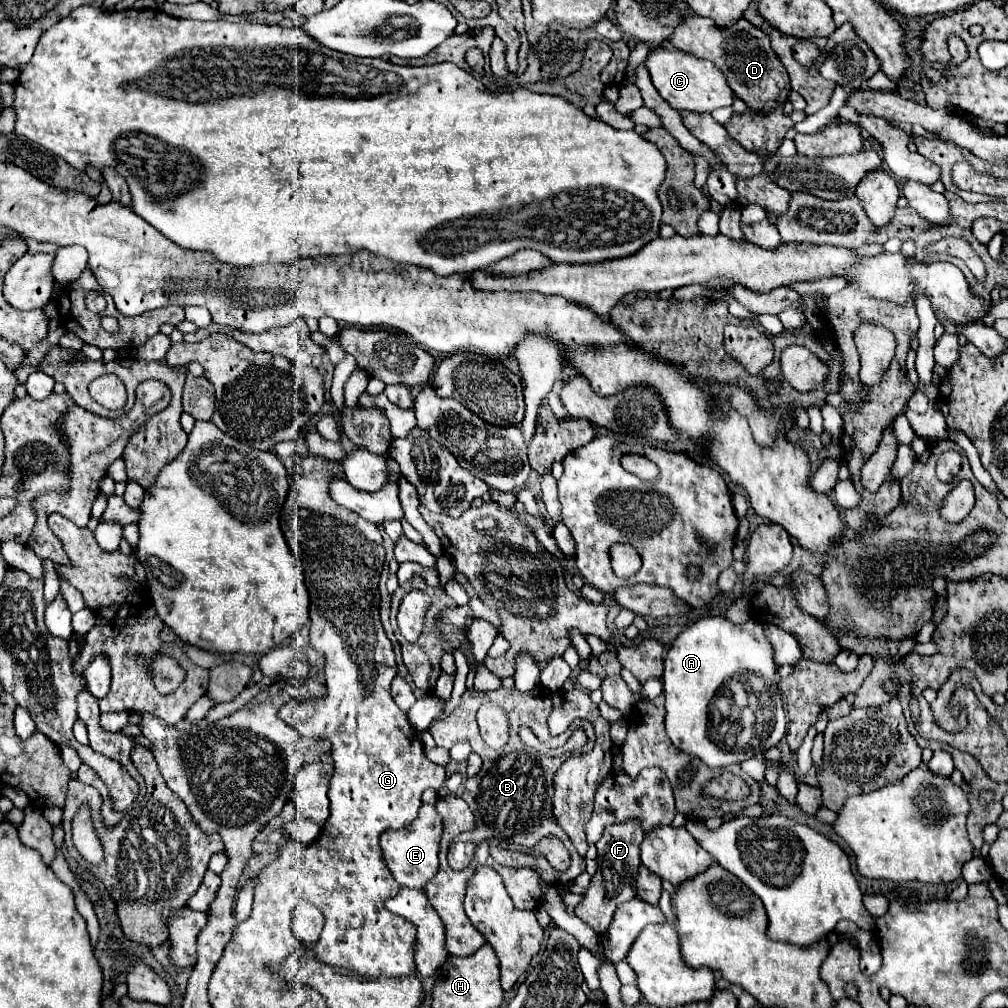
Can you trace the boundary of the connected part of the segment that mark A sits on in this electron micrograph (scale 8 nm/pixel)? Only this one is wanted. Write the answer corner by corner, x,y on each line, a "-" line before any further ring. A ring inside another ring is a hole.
722,616
702,618
678,634
665,656
662,676
665,728
672,744
682,752
700,758
710,768
740,764
776,746
788,730
788,718
782,706
780,690
774,682
776,664
772,656
774,652
764,636
764,626
756,620
748,620
746,624
732,624
-
736,674
752,674
752,686
744,682
744,690
748,694
746,722
730,724
726,730
718,730
714,726
712,738
708,720
710,700
716,696
720,682
734,678
-
736,754
740,754
740,758
736,758

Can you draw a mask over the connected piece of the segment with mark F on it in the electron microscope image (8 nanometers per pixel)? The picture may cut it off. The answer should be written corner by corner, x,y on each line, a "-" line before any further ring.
628,820
622,824
610,824
604,828
602,838
596,842
598,848
598,870
588,886
588,890
584,892
584,898
580,900
580,904
576,906
576,916
588,924
592,924
592,928
598,934
604,934
604,930
608,928
614,910
618,908
618,904
624,904
628,900
632,900
636,896
634,890
634,874
640,866
640,842
644,840
644,830
642,824
636,820

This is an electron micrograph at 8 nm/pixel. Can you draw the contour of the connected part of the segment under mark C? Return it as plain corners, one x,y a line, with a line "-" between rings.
656,46
650,50
646,58
646,68
652,76
652,84
660,92
660,96
676,110
694,110
694,112
712,112
720,106
732,104
732,90
726,84
724,74
712,66
712,62
694,58
692,54
686,54
682,50
670,50
666,46

